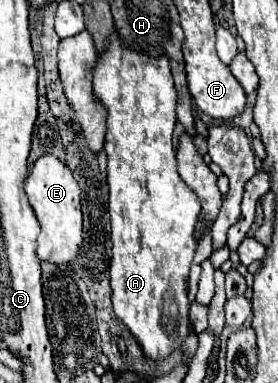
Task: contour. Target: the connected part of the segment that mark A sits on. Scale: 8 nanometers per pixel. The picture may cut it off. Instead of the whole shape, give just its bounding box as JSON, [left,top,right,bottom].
[94,33,200,357]

